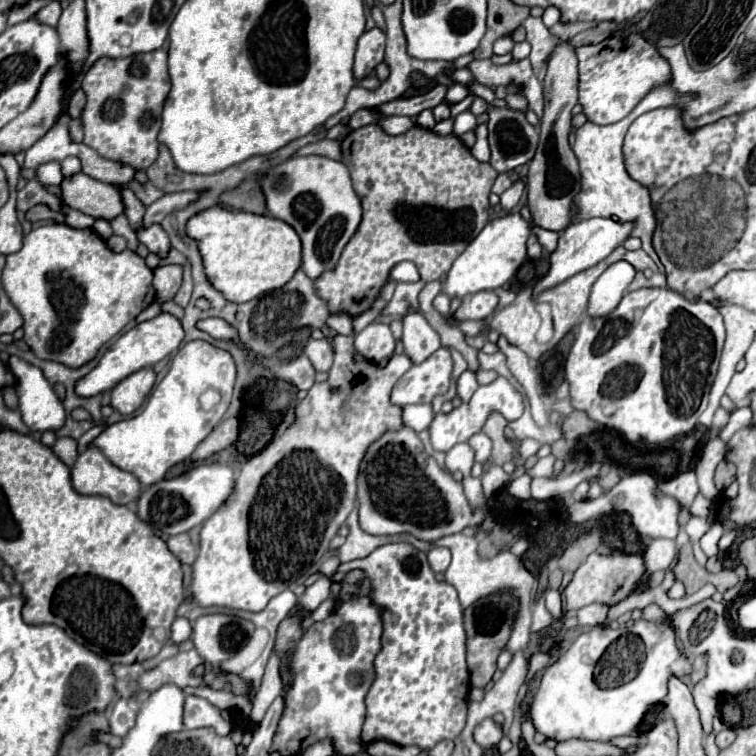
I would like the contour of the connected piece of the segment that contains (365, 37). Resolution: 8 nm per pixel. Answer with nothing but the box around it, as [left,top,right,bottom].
[355,27,385,79]

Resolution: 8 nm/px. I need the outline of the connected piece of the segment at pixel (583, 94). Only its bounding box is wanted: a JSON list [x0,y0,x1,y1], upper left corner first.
[575,25,671,125]

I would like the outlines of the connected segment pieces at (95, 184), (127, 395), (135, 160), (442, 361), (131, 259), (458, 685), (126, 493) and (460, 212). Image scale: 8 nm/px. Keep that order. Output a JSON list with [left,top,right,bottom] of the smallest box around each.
[[61,173,125,221],[111,367,155,415],[81,49,171,169],[391,347,453,405],[3,223,155,369],[339,543,469,749],[73,447,141,505],[315,123,497,317]]

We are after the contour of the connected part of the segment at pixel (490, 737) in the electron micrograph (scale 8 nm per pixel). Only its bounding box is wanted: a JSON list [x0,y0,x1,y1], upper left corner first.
[475,719,503,749]

